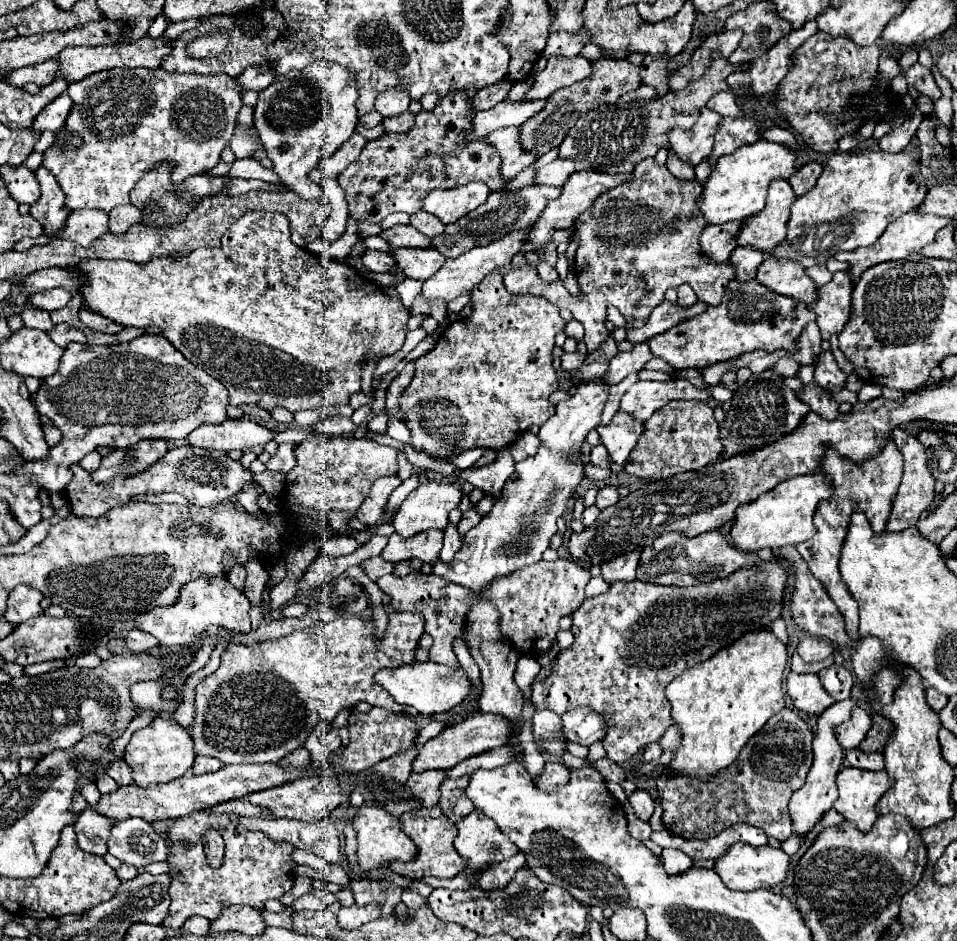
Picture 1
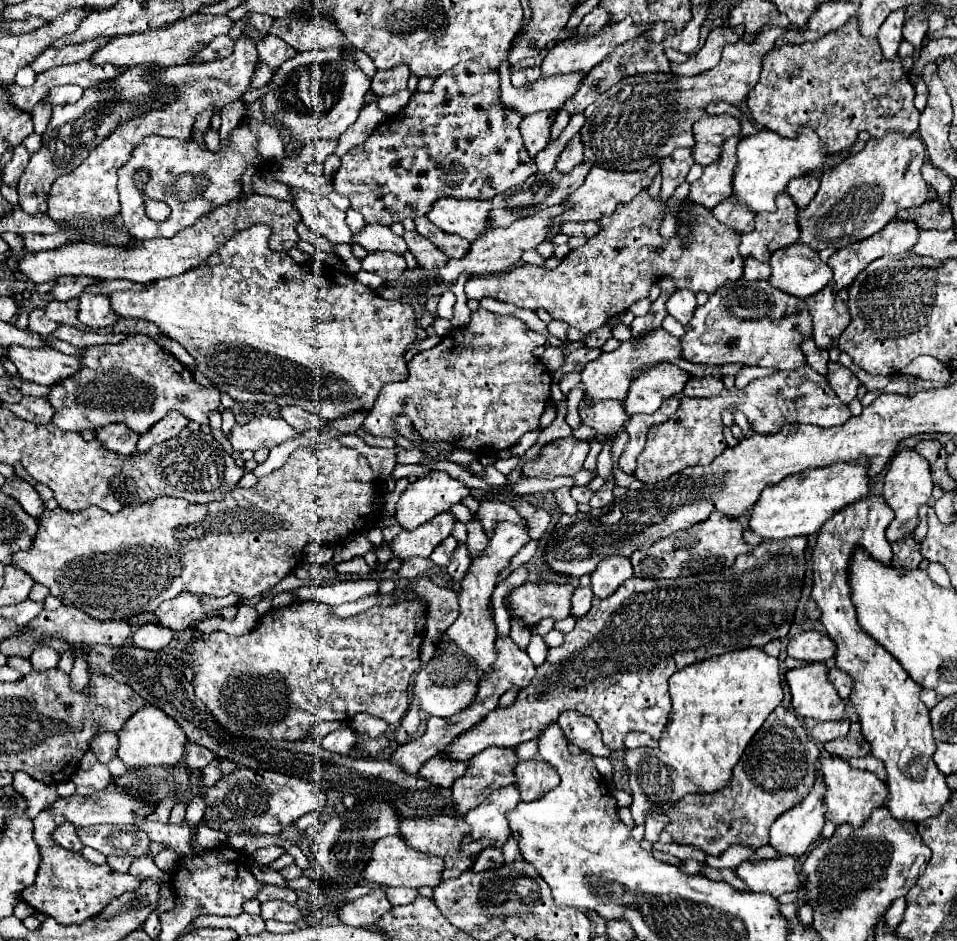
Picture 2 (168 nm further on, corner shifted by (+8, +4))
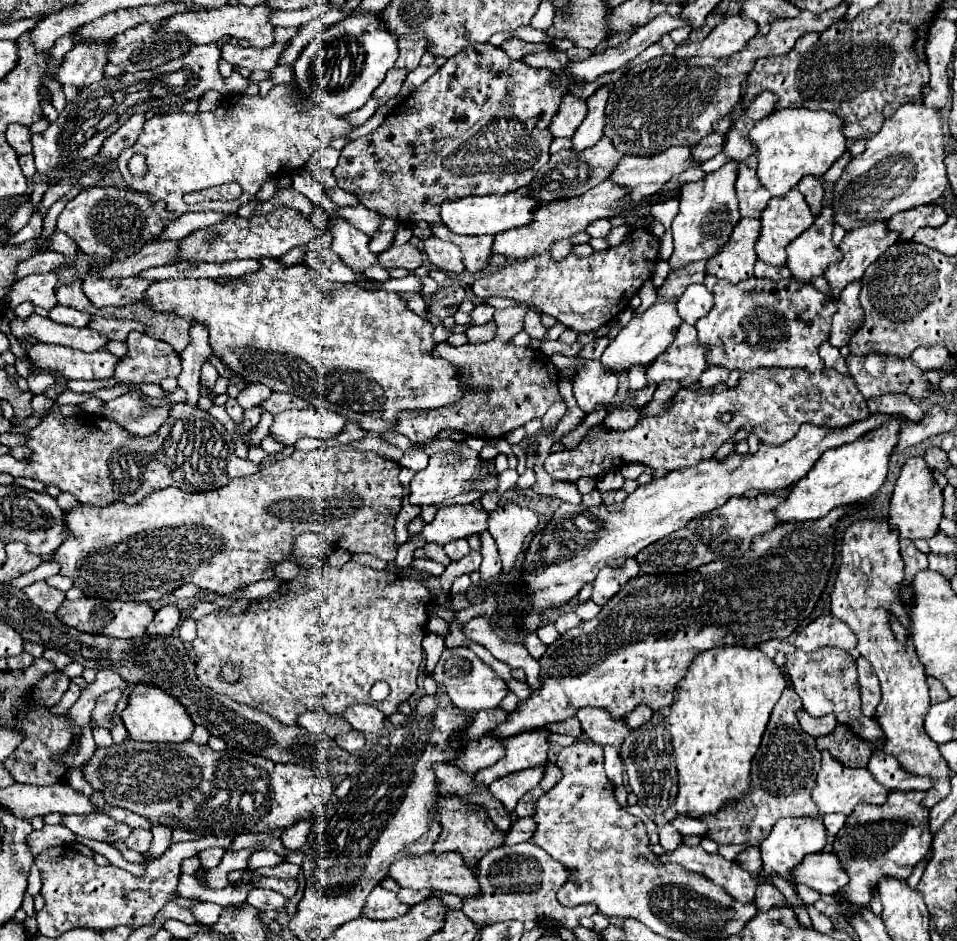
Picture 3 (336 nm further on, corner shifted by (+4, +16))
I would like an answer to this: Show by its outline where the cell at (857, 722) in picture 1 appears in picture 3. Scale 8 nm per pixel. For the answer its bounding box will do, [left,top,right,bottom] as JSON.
[796,710,838,738]

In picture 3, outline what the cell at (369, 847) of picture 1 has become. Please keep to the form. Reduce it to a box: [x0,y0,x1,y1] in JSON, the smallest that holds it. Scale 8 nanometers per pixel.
[388,852,480,896]

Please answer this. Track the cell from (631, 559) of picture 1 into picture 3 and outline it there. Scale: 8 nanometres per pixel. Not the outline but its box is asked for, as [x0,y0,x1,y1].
[592,558,640,604]

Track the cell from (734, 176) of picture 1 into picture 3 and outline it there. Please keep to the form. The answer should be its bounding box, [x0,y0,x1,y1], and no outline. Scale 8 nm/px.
[750,108,846,196]

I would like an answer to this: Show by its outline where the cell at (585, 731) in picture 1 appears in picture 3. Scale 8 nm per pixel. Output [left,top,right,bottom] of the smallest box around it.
[576,708,630,748]

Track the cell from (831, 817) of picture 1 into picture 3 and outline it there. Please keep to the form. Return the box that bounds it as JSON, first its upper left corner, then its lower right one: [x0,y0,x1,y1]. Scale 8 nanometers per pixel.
[824,814,846,836]

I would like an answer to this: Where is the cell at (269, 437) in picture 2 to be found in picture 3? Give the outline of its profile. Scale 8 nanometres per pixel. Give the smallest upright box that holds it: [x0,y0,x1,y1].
[270,406,346,446]

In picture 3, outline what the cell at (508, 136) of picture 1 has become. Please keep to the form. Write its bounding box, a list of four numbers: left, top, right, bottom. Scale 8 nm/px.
[548,94,586,138]

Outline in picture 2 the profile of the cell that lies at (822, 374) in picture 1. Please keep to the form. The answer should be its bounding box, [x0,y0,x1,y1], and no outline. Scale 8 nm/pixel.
[826,362,860,404]

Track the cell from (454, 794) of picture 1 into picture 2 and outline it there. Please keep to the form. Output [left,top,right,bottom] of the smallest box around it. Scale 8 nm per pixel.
[452,746,518,818]

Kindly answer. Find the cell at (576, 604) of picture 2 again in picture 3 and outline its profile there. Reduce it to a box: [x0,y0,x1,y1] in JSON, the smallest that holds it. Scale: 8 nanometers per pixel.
[574,600,600,620]

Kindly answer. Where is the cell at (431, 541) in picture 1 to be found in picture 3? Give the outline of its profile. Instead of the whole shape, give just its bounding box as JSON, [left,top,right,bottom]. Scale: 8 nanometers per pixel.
[420,504,488,544]

